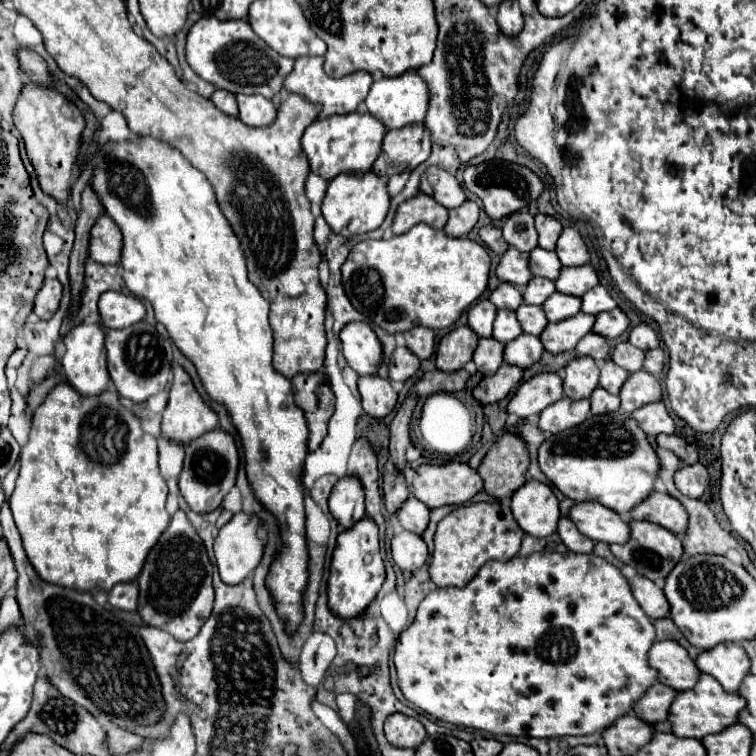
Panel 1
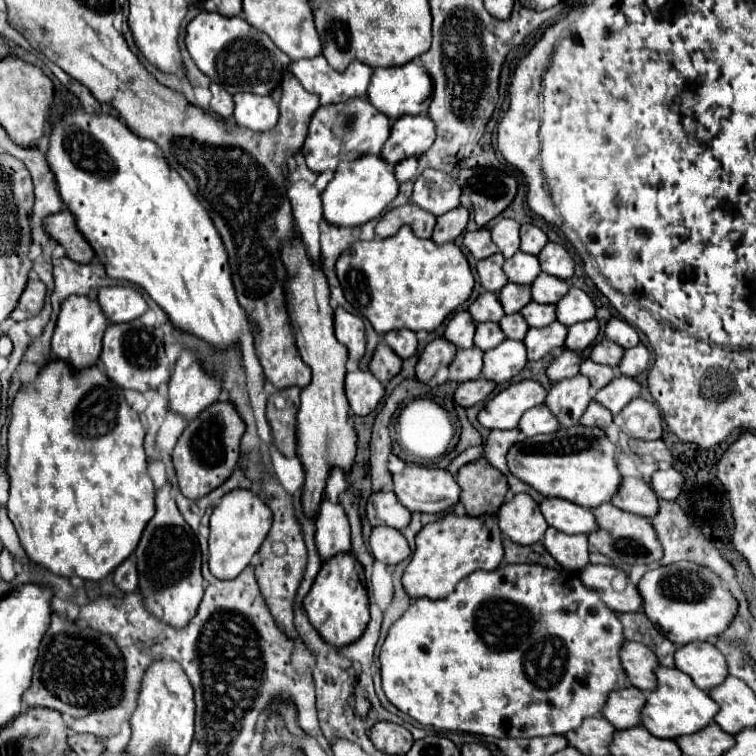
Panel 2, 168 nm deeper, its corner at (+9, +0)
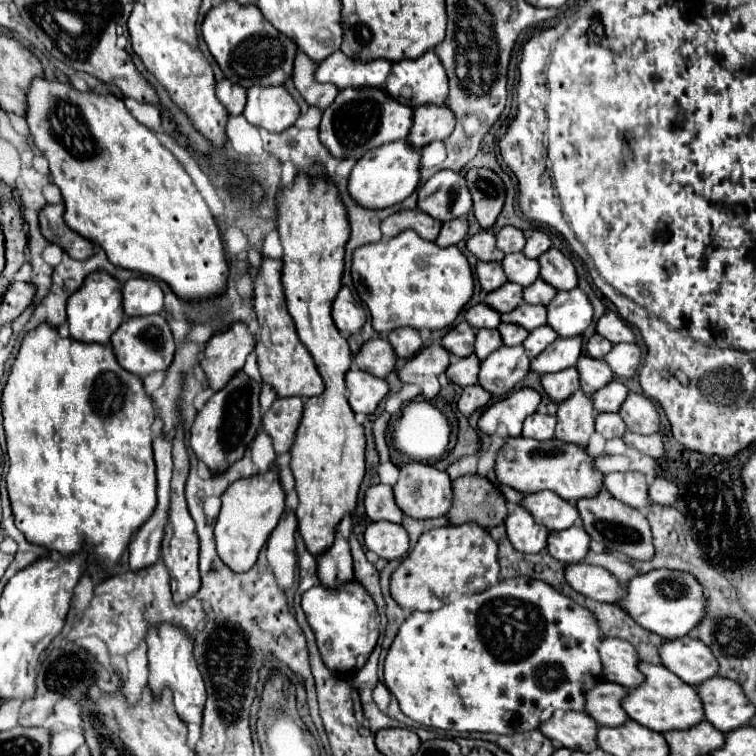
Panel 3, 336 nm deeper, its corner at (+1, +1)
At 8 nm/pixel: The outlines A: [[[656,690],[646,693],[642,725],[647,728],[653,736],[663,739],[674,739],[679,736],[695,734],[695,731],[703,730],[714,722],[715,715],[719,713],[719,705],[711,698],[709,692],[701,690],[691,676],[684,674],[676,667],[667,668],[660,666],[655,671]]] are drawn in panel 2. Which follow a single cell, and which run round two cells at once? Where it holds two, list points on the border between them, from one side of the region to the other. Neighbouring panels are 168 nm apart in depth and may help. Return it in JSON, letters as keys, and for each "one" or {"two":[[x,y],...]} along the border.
{"A":"one"}

